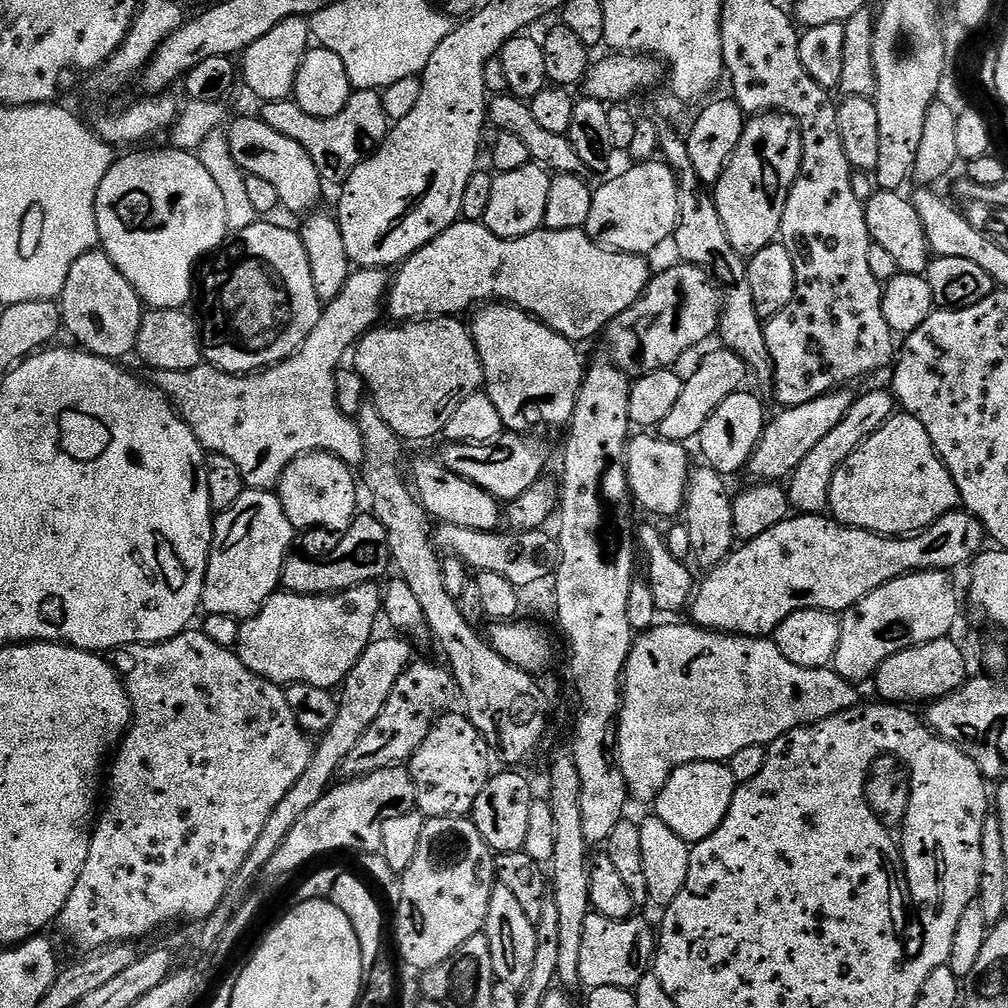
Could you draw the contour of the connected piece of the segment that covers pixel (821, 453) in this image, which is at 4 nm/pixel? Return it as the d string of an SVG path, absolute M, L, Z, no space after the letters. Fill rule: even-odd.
M887 387L876 388L873 392L864 392L861 396L857 395L852 401L849 412L838 423L838 426L835 426L826 438L818 442L802 458L799 466L792 471L786 484L789 505L800 514L827 513L830 486L834 482L834 474L844 465L846 458L850 458L850 454L857 452L894 415L897 408L896 398Z

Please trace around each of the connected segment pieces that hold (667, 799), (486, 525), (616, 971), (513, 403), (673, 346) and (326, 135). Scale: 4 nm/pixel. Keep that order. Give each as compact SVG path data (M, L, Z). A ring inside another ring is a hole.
M699 760L675 768L654 801L654 814L689 846L710 838L722 826L738 785L731 767L715 760Z
M424 456L421 458L421 460L416 460L412 464L412 472L410 468L410 483L420 501L420 504L426 509L426 511L429 514L429 517L433 521L439 522L440 524L453 524L454 526L458 527L466 527L468 530L474 530L474 531L482 531L482 532L494 532L497 531L501 527L502 524L502 504L501 501L497 500L496 497L491 496L485 488L482 486L478 486L474 482L470 482L466 478L462 478L458 474L454 474L451 470L447 468L447 466L444 465L443 459L436 458L436 460L431 460L430 457Z
M590 914L582 930L582 955L578 962L580 983L585 989L618 986L635 989L643 976L649 975L654 964L657 933L644 920L615 920Z
M503 302L487 303L478 311L480 312L477 316L470 320L470 327L479 357L482 358L484 392L497 407L498 416L502 418L505 429L526 434L538 426L565 427L573 416L586 371L584 362L581 362L575 349L575 343L550 330L531 313Z
M676 262L665 272L657 271L642 299L612 321L607 333L612 343L611 363L632 378L672 368L684 352L717 335L721 311L722 293L716 281L703 268Z
M353 91L351 98L334 114L334 118L314 118L298 106L295 99L269 100L258 112L259 119L266 122L278 134L286 134L286 138L294 138L310 159L314 166L318 166L321 181L329 185L343 185L356 167L368 159L380 144L387 138L390 131L390 121L384 113L384 97L379 91L361 92Z

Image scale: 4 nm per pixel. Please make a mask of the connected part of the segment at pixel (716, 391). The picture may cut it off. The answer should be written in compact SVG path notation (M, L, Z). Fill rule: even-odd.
M720 351L710 353L697 366L696 373L684 380L684 389L678 402L672 407L670 414L666 414L666 418L662 418L662 422L658 426L659 435L663 436L665 440L695 441L700 435L702 426L706 426L710 414L714 414L714 410L718 410L718 406L722 406L722 402L726 402L726 398L730 398L730 394L739 392L745 387L744 379L749 379L750 373L748 367L742 362L742 358L736 352Z

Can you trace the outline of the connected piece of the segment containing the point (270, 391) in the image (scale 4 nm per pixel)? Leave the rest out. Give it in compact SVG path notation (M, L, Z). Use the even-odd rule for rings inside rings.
M356 268L348 277L346 286L342 286L342 294L323 305L318 326L314 326L310 338L302 342L293 356L272 368L235 376L204 362L189 372L152 372L151 383L164 393L164 397L172 403L172 407L190 426L190 430L194 430L194 438L198 438L205 453L230 458L230 462L234 462L234 466L242 470L242 478L249 489L275 489L286 466L290 466L290 462L305 456L307 452L328 452L349 466L359 465L364 458L362 434L357 421L342 414L338 406L334 370L343 365L340 363L343 362L344 355L347 352L349 355L350 350L355 349L356 341L381 323L380 312L382 316L389 287L390 276L385 269Z

